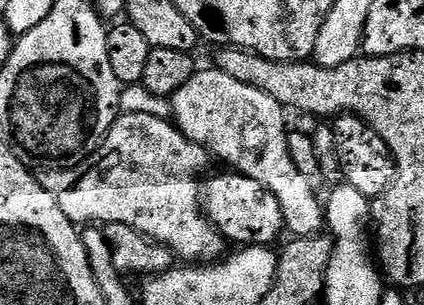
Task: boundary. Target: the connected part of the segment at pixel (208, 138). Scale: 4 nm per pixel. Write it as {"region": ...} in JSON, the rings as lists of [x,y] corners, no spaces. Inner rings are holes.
{"region":[[[214,68],[208,70],[200,69],[189,80],[189,84],[182,86],[175,95],[170,98],[171,115],[179,131],[189,140],[193,140],[198,146],[204,146],[208,155],[220,158],[223,162],[228,162],[230,169],[237,174],[244,174],[257,184],[263,184],[277,196],[281,204],[281,216],[283,225],[296,238],[308,238],[311,234],[318,234],[324,229],[324,207],[315,199],[316,187],[301,172],[297,172],[297,164],[289,156],[289,146],[287,136],[287,118],[285,107],[273,96],[261,92],[257,88],[249,88],[249,84],[241,84],[238,80],[232,80],[225,76],[225,72]]]}

